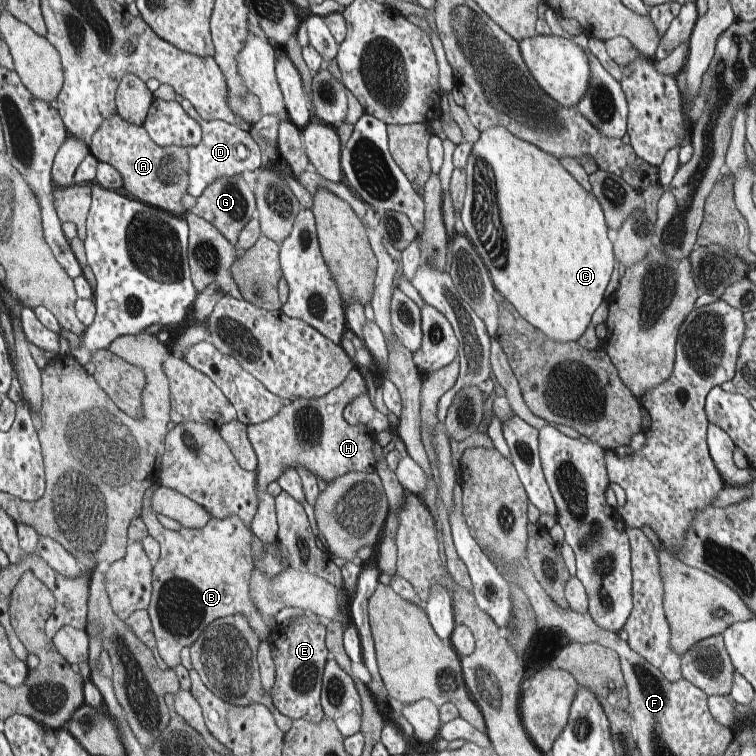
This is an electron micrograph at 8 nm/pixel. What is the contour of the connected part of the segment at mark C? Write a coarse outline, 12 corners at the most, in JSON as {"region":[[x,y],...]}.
{"region":[[504,125],[464,168],[495,289],[577,341],[616,264],[598,200]]}

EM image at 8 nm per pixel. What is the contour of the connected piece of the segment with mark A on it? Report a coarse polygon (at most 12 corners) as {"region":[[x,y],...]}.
{"region":[[118,114],[91,138],[123,191],[184,217],[190,147],[160,146]]}

